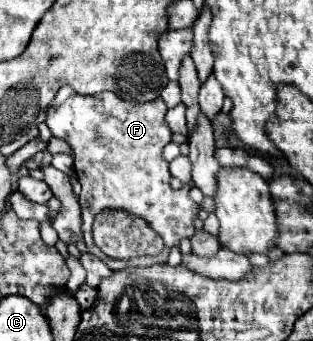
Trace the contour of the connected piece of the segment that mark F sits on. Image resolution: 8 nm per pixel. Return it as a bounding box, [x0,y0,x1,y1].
[46,87,198,271]

